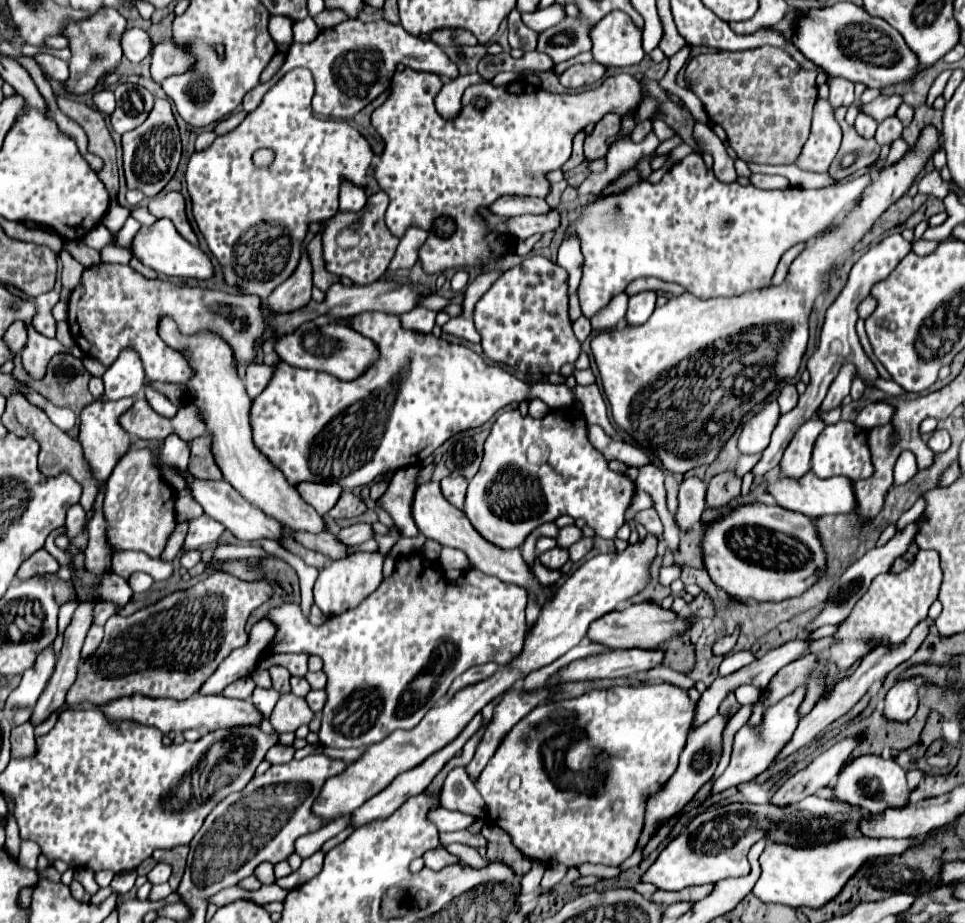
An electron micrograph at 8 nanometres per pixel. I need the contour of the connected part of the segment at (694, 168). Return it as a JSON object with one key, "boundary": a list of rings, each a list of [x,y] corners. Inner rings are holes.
{"boundary":[[[692,153],[672,165],[656,185],[642,181],[620,195],[598,199],[580,209],[580,215],[570,225],[568,233],[576,231],[582,239],[584,275],[578,287],[582,313],[594,317],[638,277],[658,277],[662,281],[680,283],[698,299],[738,297],[748,291],[770,287],[780,257],[796,243],[808,241],[828,229],[844,209],[860,197],[868,183],[870,175],[860,175],[846,185],[824,189],[788,187],[782,191],[766,191],[754,185],[742,187],[736,181],[722,183],[716,179],[716,175],[706,169],[702,155]]]}

